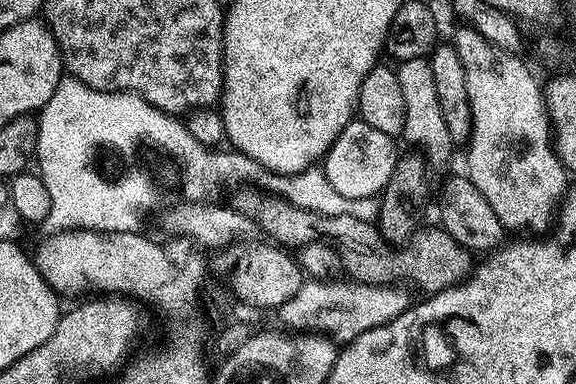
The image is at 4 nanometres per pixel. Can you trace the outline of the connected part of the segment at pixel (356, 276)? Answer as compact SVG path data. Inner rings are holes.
M272 206L263 207L257 214L258 220L260 222L268 220L268 231L276 233L287 243L294 242L293 244L299 245L320 239L330 239L337 246L342 264L351 265L350 280L360 285L398 286L402 283L407 287L416 285L421 291L420 294L430 295L440 293L442 289L458 287L473 273L472 250L454 241L442 227L435 227L428 233L421 234L420 232L412 236L409 243L402 247L392 247L380 236L378 228L365 219L357 219L353 215L320 217L314 213L308 213L305 209L294 207L283 209L277 210L275 217L271 217Z

